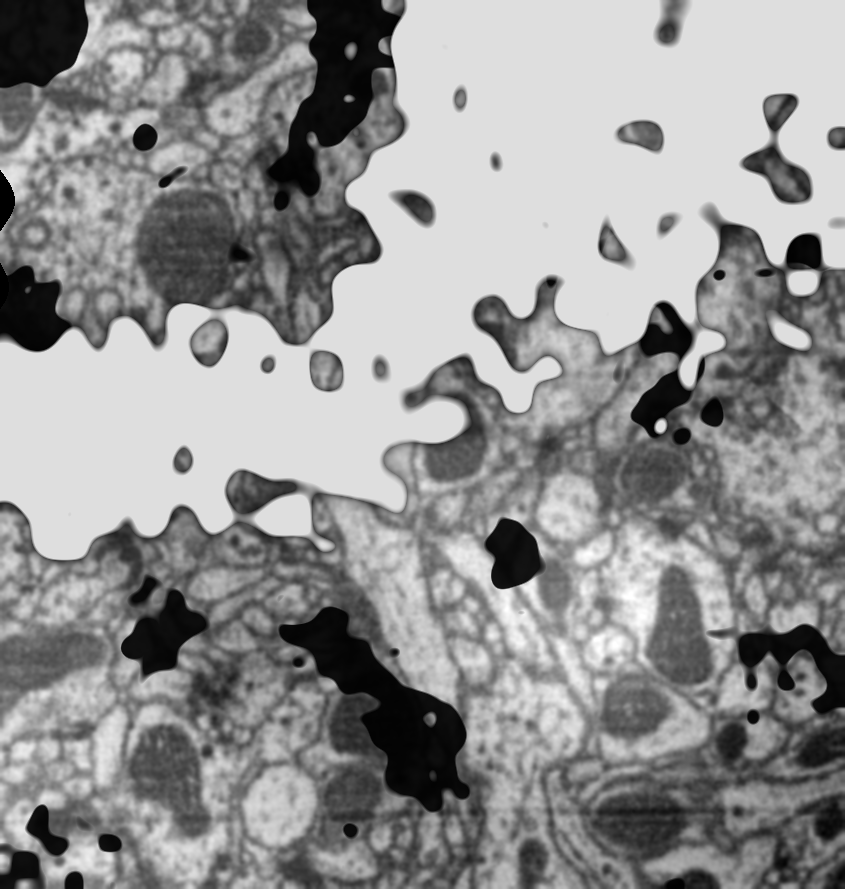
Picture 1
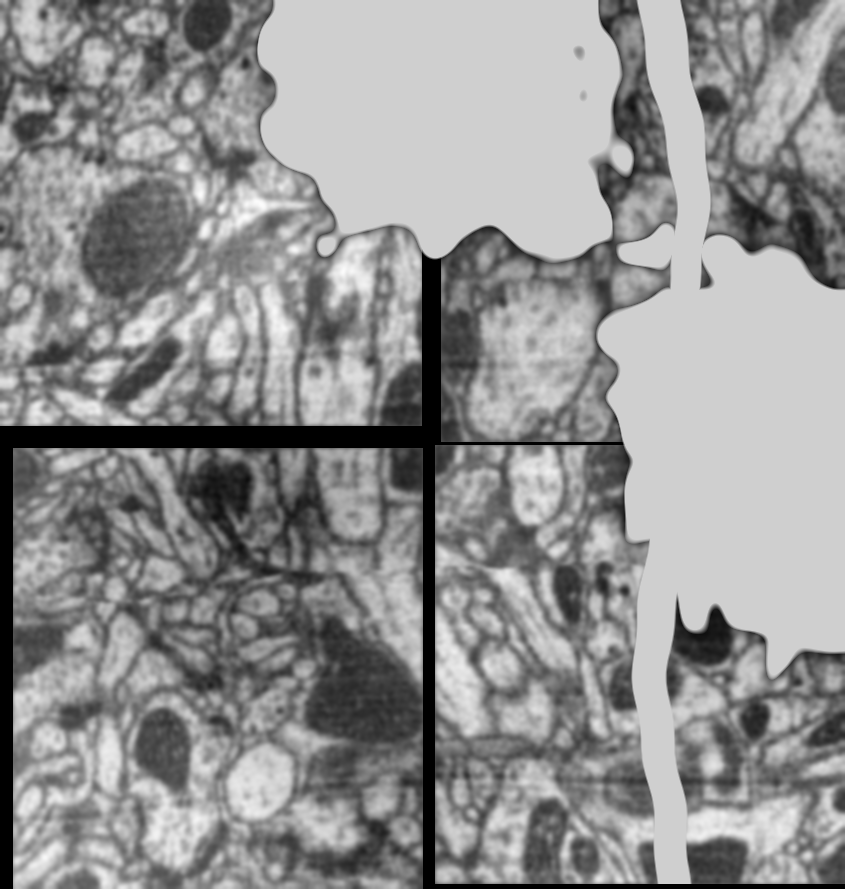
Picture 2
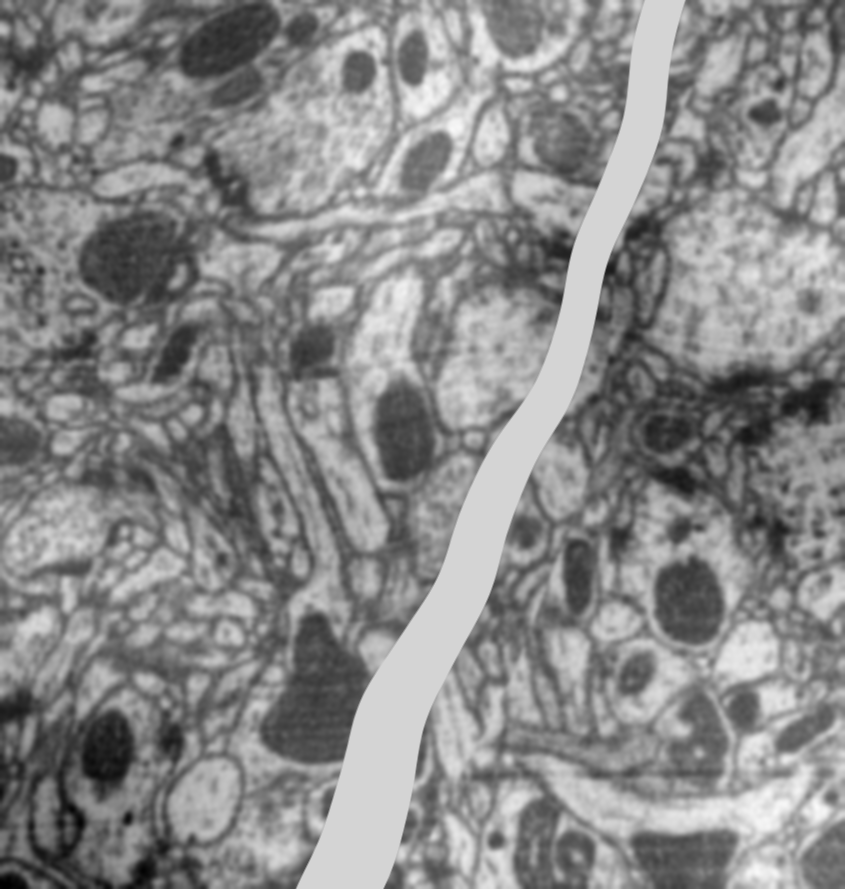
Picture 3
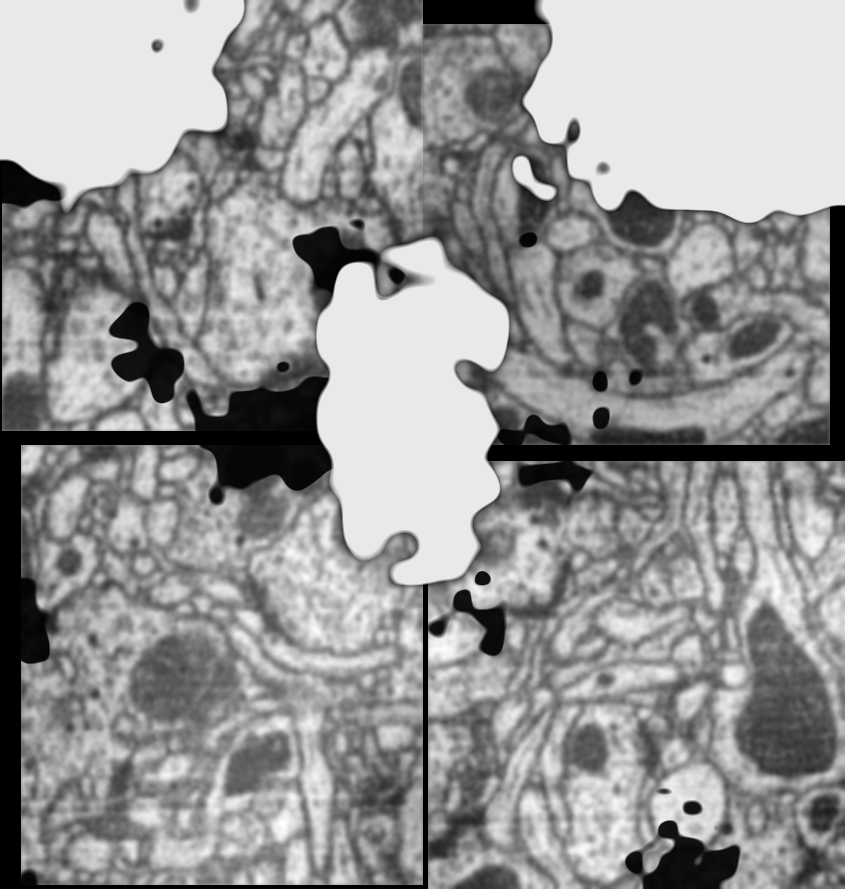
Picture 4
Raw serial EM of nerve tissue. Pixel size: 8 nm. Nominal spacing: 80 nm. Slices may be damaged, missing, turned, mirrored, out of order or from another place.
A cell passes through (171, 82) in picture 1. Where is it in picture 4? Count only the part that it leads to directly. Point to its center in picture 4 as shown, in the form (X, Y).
(162, 521)

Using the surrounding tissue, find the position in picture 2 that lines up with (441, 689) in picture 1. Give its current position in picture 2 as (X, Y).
(447, 671)

